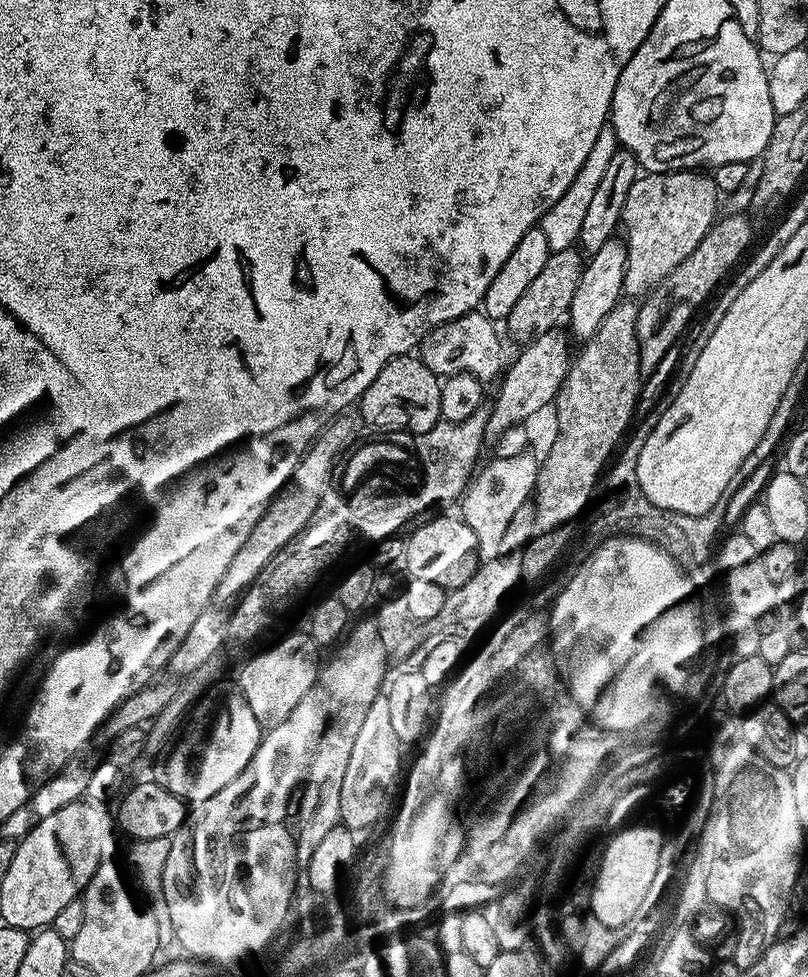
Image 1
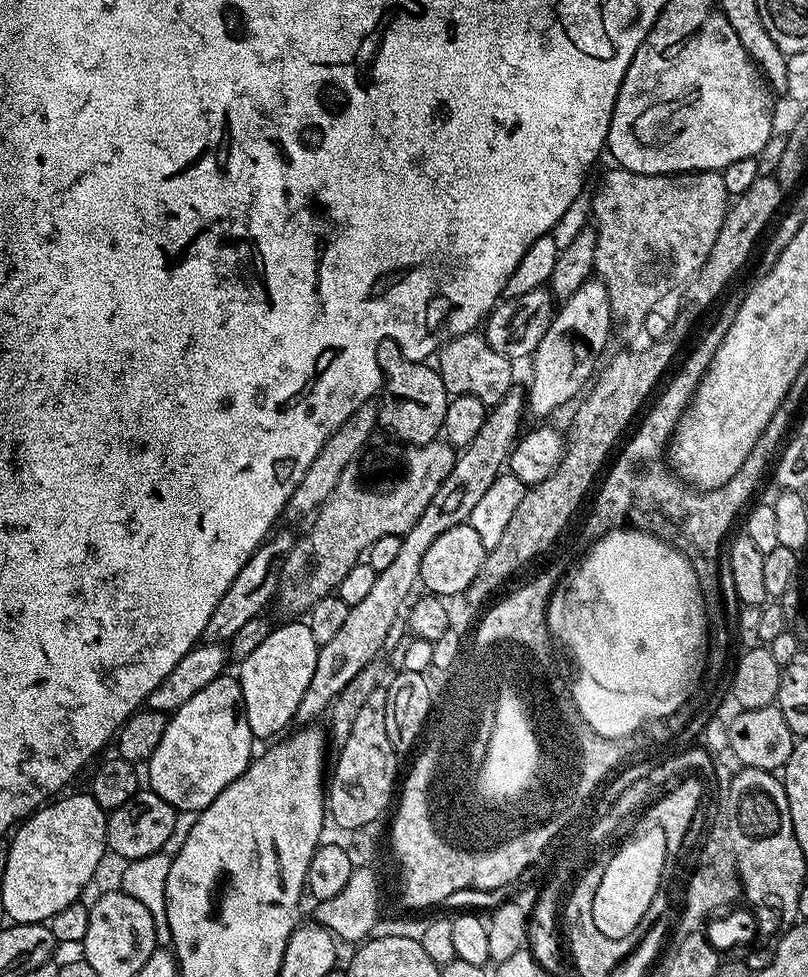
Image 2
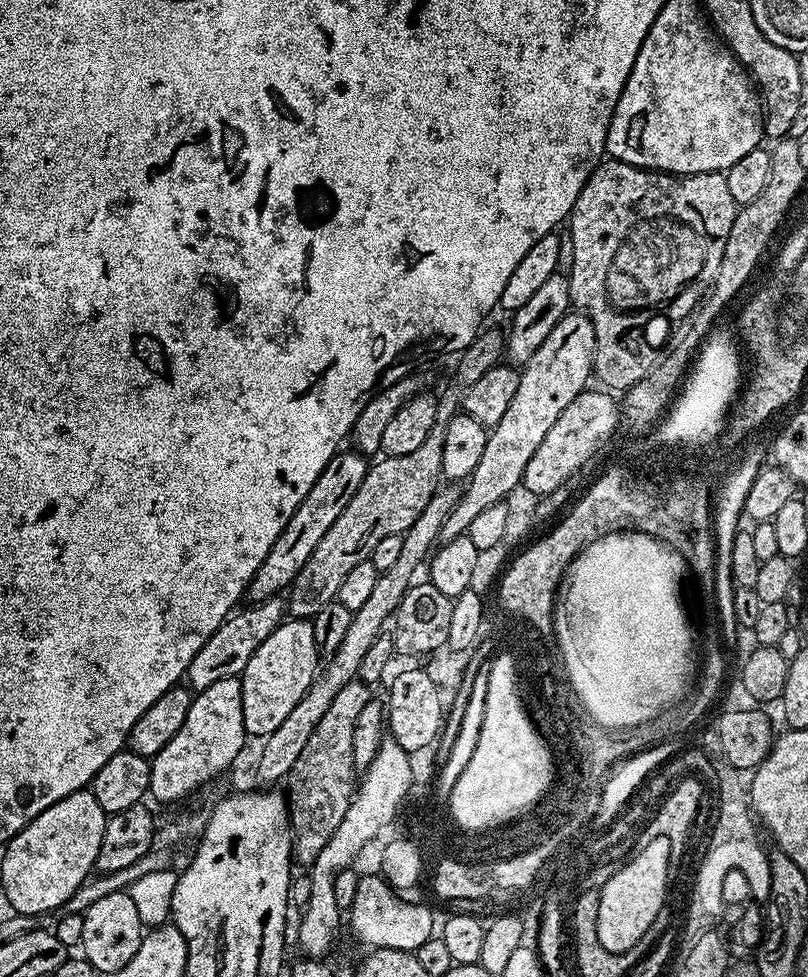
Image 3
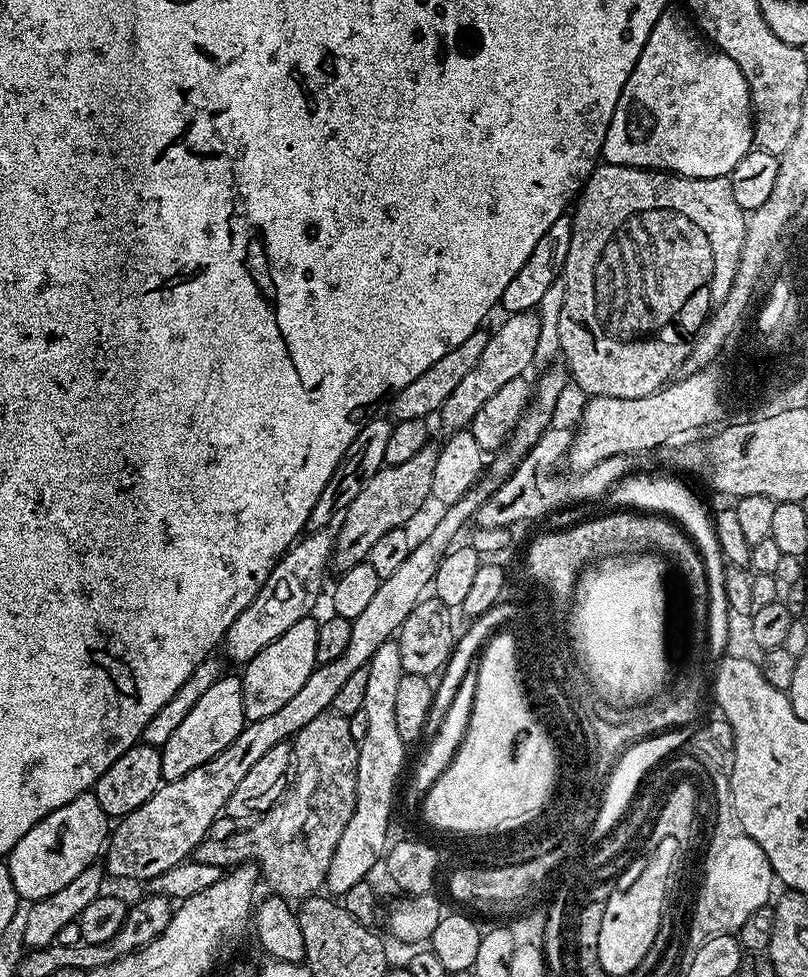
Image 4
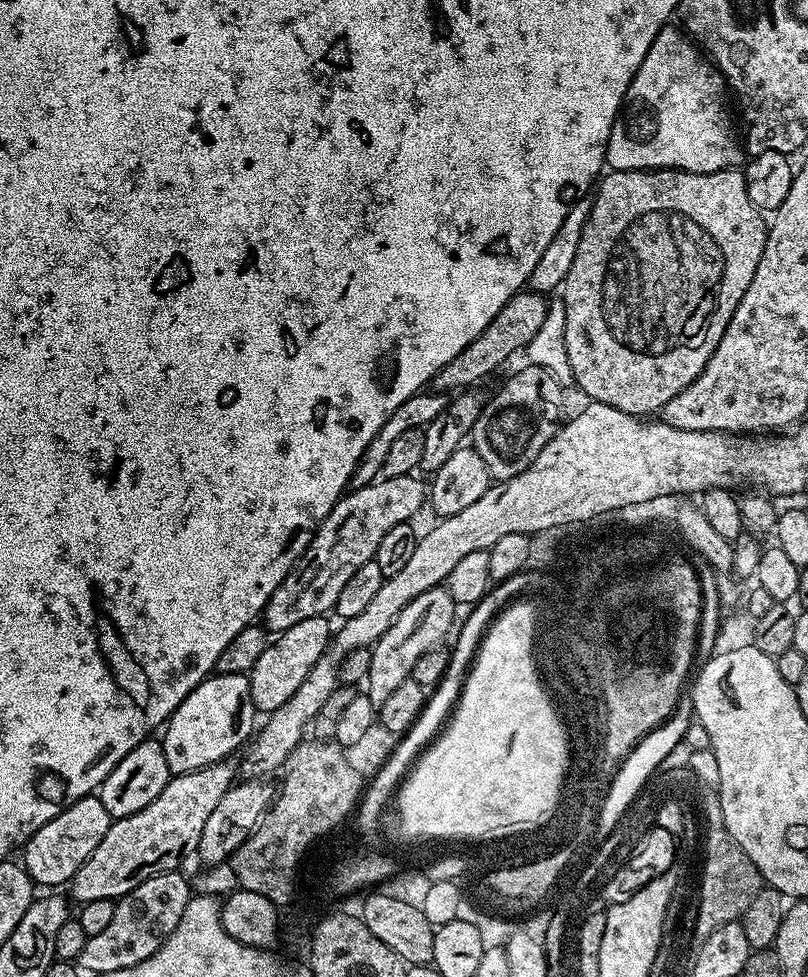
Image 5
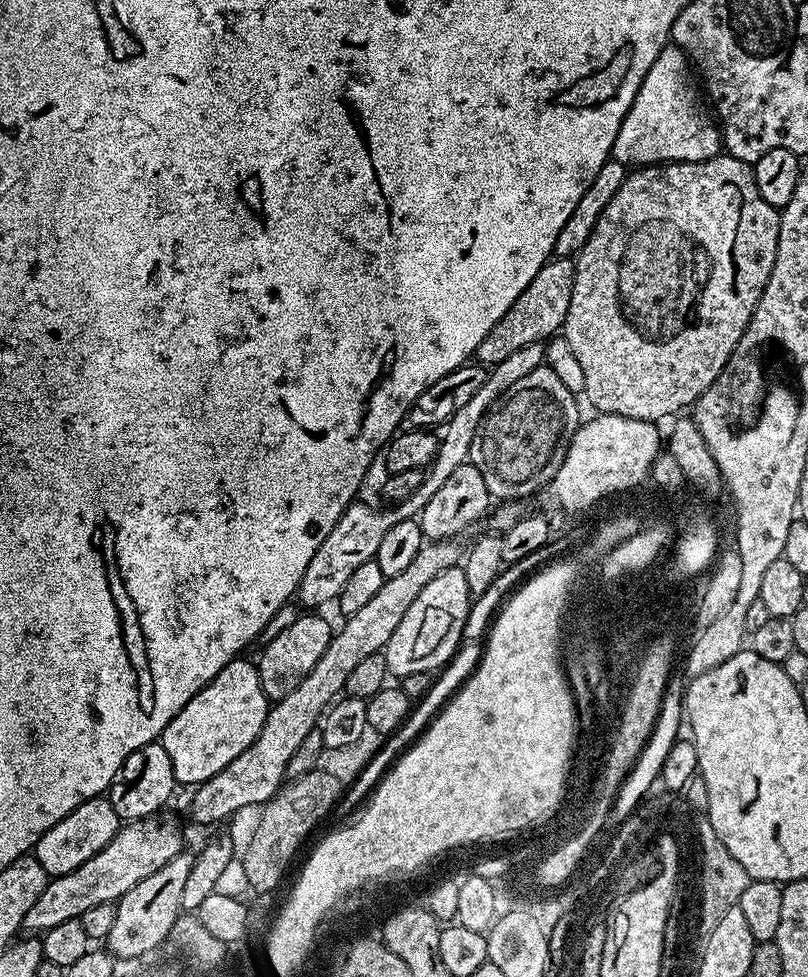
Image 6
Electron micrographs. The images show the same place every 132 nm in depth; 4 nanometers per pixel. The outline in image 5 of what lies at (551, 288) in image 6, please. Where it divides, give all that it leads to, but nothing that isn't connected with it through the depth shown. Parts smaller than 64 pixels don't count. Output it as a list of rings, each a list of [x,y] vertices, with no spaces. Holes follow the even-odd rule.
[[[521,290],[511,296],[506,306],[498,310],[490,326],[486,326],[486,330],[482,330],[482,334],[478,334],[478,338],[474,338],[474,342],[470,342],[470,346],[462,350],[462,354],[458,354],[450,362],[446,362],[442,370],[438,370],[438,374],[432,379],[431,387],[440,394],[457,394],[467,389],[475,389],[479,380],[484,380],[491,372],[498,371],[515,352],[520,354],[525,351],[534,334],[541,329],[548,303],[541,293],[531,290]]]

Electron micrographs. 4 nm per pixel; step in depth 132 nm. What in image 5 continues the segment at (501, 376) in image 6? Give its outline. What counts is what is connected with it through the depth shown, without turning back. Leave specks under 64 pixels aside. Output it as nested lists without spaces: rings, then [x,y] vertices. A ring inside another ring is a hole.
[[[413,474],[411,476],[399,476],[398,478],[377,478],[372,481],[371,484],[362,486],[361,488],[352,488],[347,494],[340,497],[340,501],[334,505],[330,510],[328,517],[320,523],[320,527],[316,529],[312,534],[312,541],[308,544],[308,549],[300,555],[300,559],[296,561],[296,565],[292,567],[286,574],[286,578],[282,582],[282,586],[278,586],[278,590],[274,590],[274,594],[268,600],[267,606],[264,607],[262,613],[263,623],[266,625],[269,633],[279,634],[290,630],[290,626],[298,626],[298,622],[302,622],[306,618],[314,618],[315,616],[322,616],[331,613],[335,609],[338,602],[338,594],[342,594],[342,586],[346,586],[346,582],[350,582],[350,577],[354,575],[354,570],[358,570],[358,566],[362,566],[366,562],[370,562],[374,559],[376,551],[378,550],[378,542],[382,542],[382,538],[386,538],[386,534],[390,534],[390,530],[395,524],[407,524],[413,518],[412,515],[419,510],[420,507],[425,507],[426,501],[430,496],[430,488],[427,483],[424,484],[419,480],[419,475]]]

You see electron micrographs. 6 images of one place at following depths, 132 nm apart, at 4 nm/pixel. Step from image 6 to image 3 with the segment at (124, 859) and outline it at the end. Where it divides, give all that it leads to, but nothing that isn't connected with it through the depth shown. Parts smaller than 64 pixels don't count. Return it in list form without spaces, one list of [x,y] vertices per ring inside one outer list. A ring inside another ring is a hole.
[[[579,310],[569,311],[554,326],[546,340],[542,342],[542,346],[539,346],[533,357],[528,360],[528,363],[523,365],[518,382],[518,394],[514,394],[506,414],[502,414],[502,418],[490,429],[486,451],[482,453],[478,466],[474,466],[472,475],[468,477],[454,510],[450,512],[446,522],[442,524],[440,544],[449,544],[454,538],[465,535],[470,522],[474,522],[474,518],[478,518],[478,514],[482,514],[482,510],[487,510],[489,506],[495,504],[505,503],[510,492],[523,481],[530,457],[534,455],[534,450],[538,450],[542,438],[546,438],[550,426],[554,426],[554,422],[558,422],[558,414],[562,414],[562,410],[566,410],[566,406],[570,406],[570,402],[574,402],[574,398],[578,398],[578,394],[589,387],[588,379],[591,381],[594,376],[592,363],[595,353],[596,335],[591,318]]]

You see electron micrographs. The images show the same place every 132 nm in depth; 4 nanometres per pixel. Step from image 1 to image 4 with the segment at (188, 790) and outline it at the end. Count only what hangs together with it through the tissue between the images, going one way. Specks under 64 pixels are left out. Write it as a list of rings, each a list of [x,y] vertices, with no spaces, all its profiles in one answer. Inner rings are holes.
[[[225,674],[202,698],[198,698],[198,703],[194,705],[194,710],[186,714],[178,730],[170,737],[170,742],[166,742],[160,749],[162,758],[162,774],[165,781],[182,778],[182,774],[190,774],[194,766],[202,766],[202,762],[210,762],[214,754],[222,754],[234,738],[244,729],[244,686],[239,675]]]

